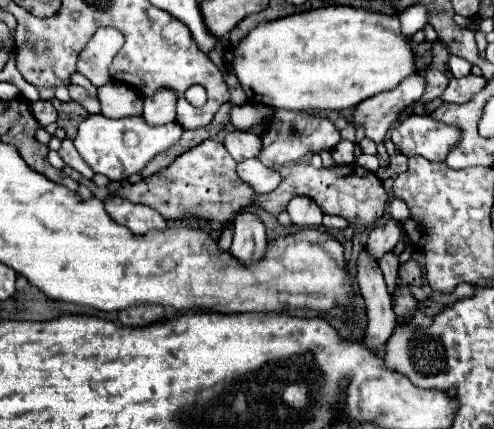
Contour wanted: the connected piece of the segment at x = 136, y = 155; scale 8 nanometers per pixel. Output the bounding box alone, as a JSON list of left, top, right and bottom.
[75,114,183,180]

